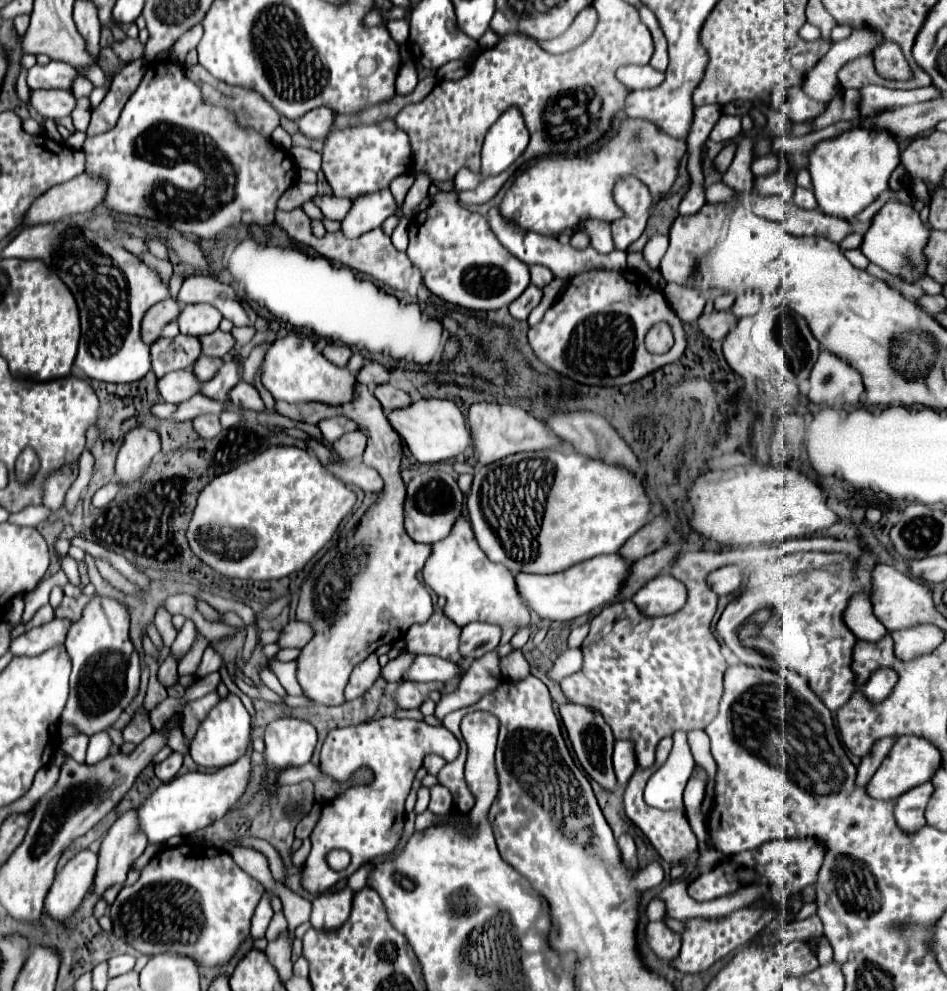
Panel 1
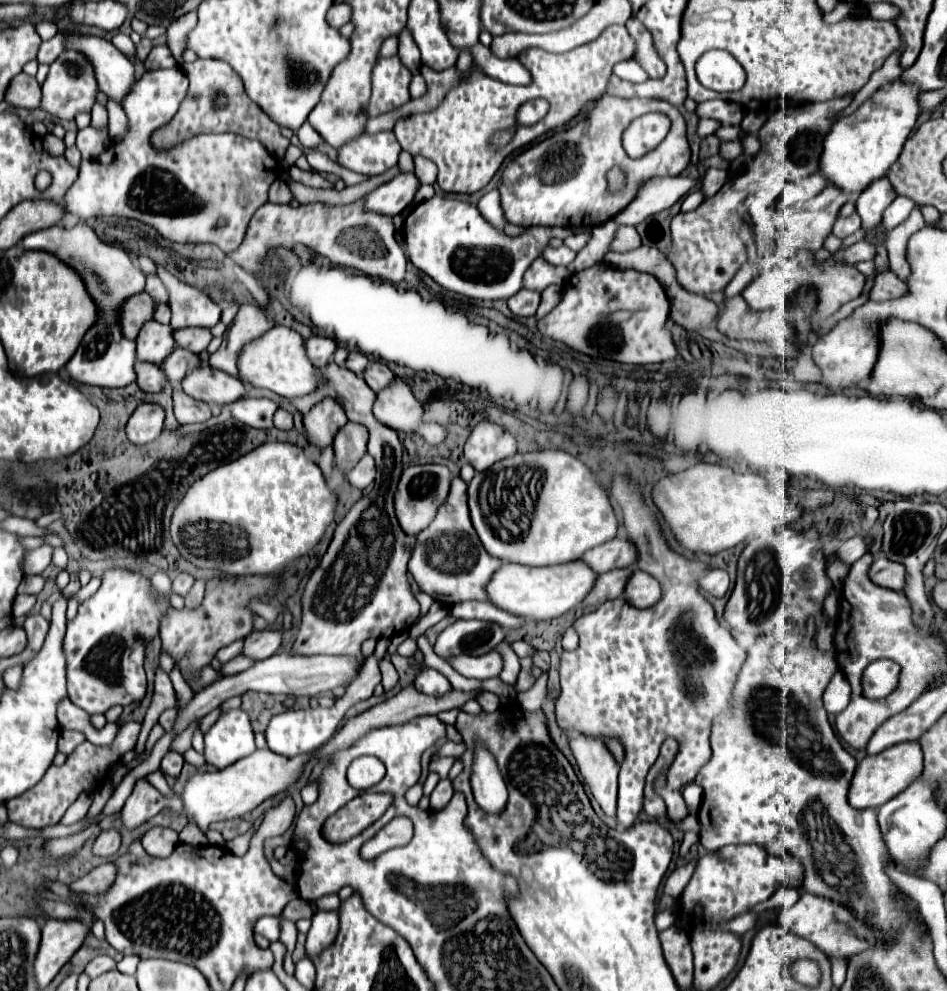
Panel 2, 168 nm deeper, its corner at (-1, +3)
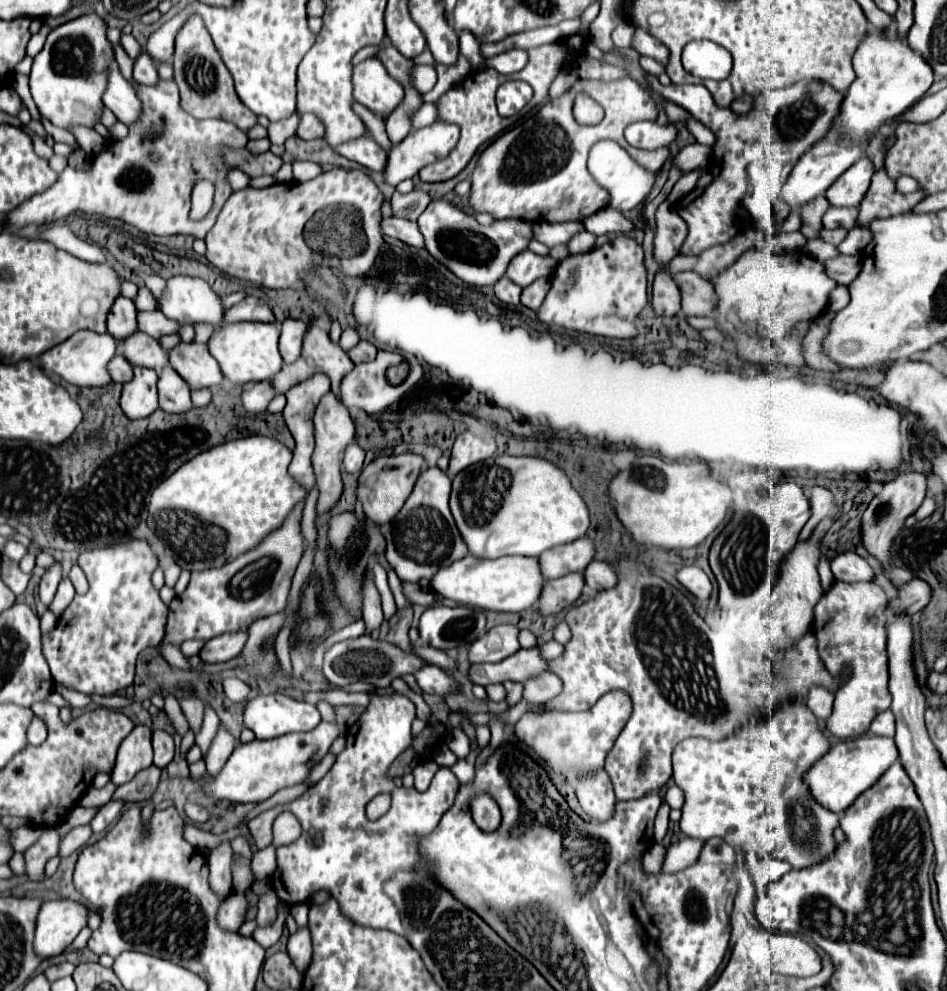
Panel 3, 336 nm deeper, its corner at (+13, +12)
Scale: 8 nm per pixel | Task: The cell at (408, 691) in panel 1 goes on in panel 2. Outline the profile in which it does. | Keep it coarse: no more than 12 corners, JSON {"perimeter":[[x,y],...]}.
{"perimeter":[[436,669],[416,677],[416,689],[424,695],[446,695],[452,685]]}

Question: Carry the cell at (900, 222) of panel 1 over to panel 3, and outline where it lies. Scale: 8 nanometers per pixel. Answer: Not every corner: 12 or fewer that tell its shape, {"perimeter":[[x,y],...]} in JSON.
{"perimeter":[[860,158],[828,188],[832,206],[860,206],[874,172]]}

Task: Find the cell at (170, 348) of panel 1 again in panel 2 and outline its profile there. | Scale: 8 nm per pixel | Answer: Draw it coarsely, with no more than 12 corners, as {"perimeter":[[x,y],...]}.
{"perimeter":[[148,321],[136,337],[138,361],[160,365],[174,349],[172,327]]}

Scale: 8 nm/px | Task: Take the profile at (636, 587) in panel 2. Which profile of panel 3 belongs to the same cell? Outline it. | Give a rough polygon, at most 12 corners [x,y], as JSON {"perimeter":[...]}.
{"perimeter":[[608,562],[586,568],[586,586],[596,592],[614,588],[618,574]]}

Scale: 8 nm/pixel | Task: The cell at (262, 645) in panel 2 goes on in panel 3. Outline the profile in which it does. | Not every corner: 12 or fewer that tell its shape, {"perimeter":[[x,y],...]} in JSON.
{"perimeter":[[228,632],[204,644],[204,662],[228,662],[248,642],[248,632]]}

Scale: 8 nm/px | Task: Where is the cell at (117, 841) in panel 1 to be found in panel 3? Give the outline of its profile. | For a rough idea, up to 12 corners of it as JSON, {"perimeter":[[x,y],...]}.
{"perimeter":[[136,726],[120,744],[112,782],[152,766],[152,730]]}

